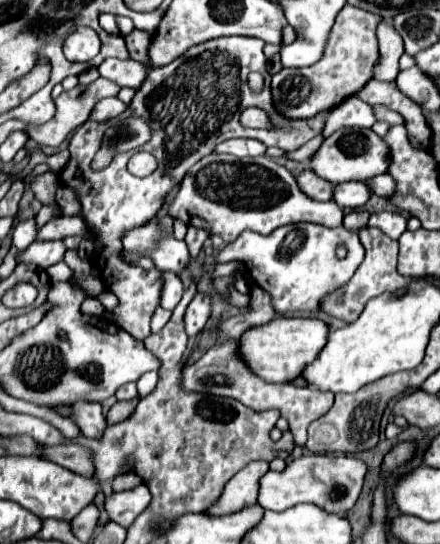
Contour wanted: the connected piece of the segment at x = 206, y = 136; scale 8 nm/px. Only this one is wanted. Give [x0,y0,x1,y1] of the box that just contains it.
[61,37,329,339]

